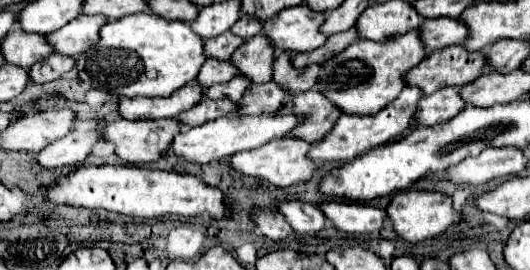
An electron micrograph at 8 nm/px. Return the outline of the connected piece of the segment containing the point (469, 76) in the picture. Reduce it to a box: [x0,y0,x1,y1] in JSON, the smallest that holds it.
[403,45,485,95]

